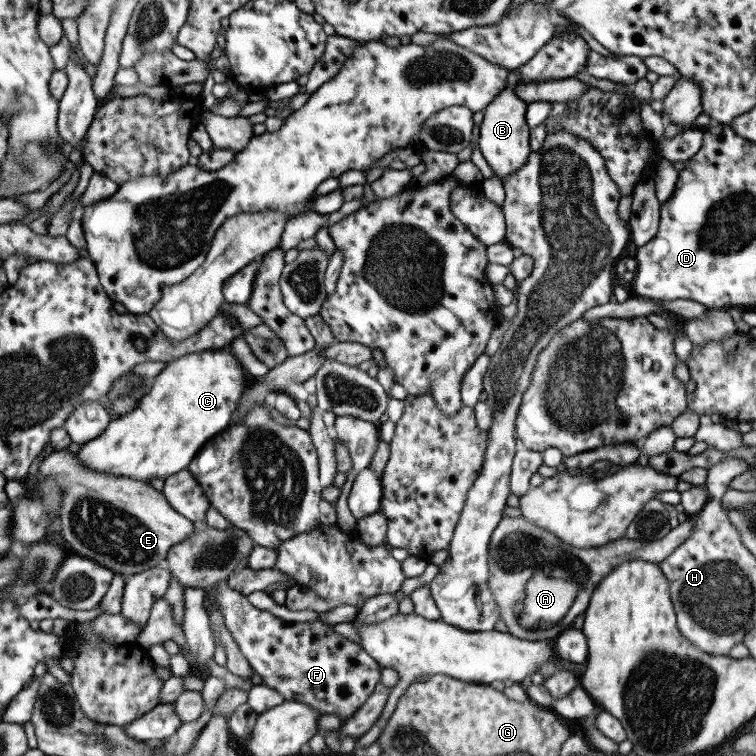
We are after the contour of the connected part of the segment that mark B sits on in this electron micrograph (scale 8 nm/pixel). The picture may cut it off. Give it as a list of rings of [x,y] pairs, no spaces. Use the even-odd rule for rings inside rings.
[[[509,86],[499,92],[483,109],[482,121],[478,126],[478,149],[491,168],[492,177],[499,182],[522,168],[529,155],[529,126],[525,124],[525,107],[527,104],[515,95],[513,88]]]

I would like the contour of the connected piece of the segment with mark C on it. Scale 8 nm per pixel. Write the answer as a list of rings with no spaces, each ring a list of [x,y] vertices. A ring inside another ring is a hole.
[[[215,348],[201,352],[187,353],[181,357],[175,357],[175,359],[172,358],[171,361],[165,362],[165,367],[153,378],[149,392],[145,392],[145,396],[139,400],[139,404],[135,406],[133,411],[127,412],[124,416],[113,418],[101,435],[81,445],[80,450],[75,453],[76,458],[78,458],[85,467],[89,467],[89,469],[106,472],[106,474],[110,474],[110,476],[127,476],[128,478],[133,478],[134,480],[139,480],[144,483],[155,478],[164,480],[169,476],[175,475],[176,472],[182,471],[189,465],[189,462],[196,456],[196,453],[203,447],[203,444],[205,444],[207,440],[210,440],[215,434],[224,431],[230,424],[230,421],[233,419],[235,406],[237,406],[237,402],[239,402],[239,398],[241,398],[241,394],[243,393],[241,392],[241,388],[246,388],[252,381],[252,378],[243,368],[243,365],[235,358],[235,355],[227,353],[225,349]]]

